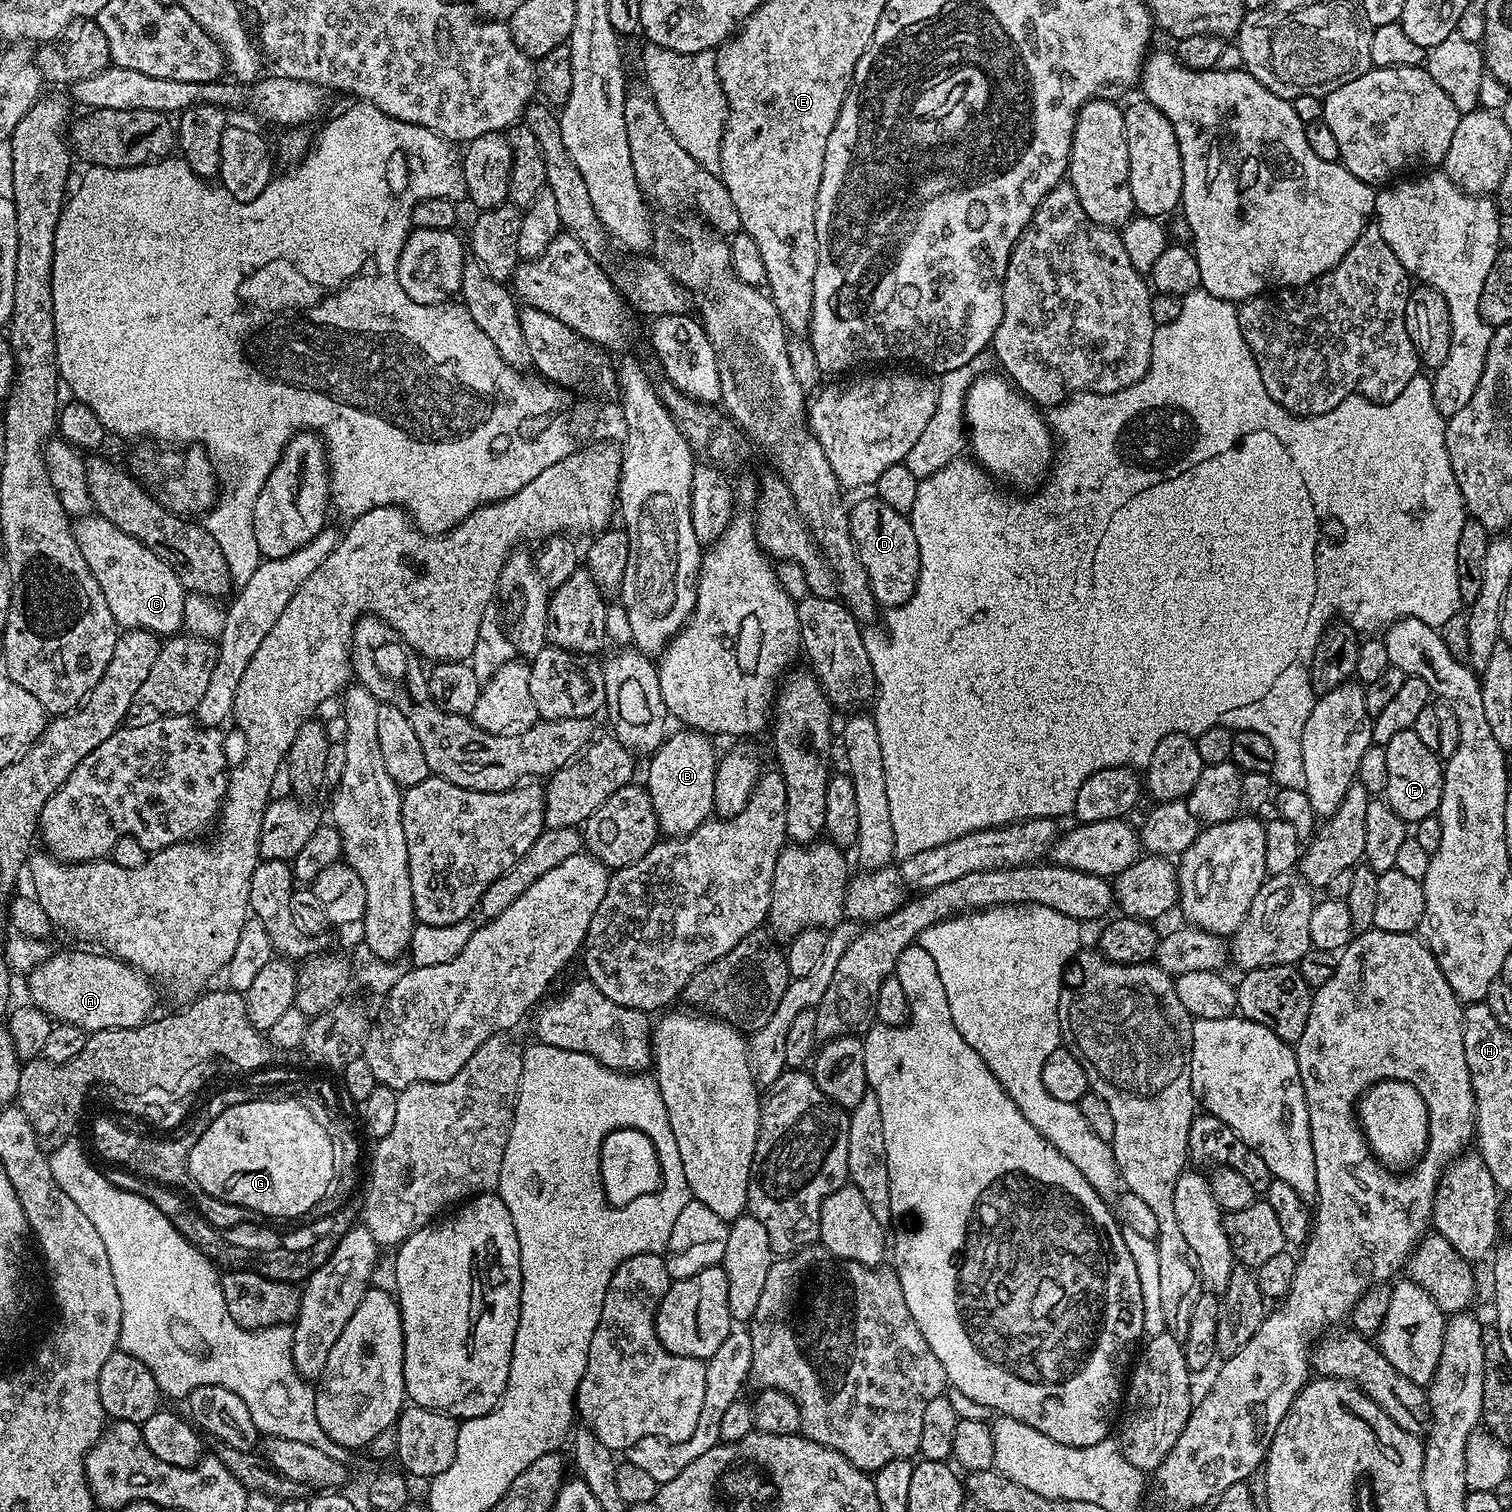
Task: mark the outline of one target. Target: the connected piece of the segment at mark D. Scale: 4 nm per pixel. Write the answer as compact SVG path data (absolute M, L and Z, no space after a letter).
M869 494L865 500L858 501L850 508L848 525L877 605L889 609L905 604L916 593L920 573L918 538L914 538L911 519L905 513L886 506L886 502L875 495Z

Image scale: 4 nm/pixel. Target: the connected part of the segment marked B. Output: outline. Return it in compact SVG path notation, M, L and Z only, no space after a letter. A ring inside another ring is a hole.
M681 730L651 753L646 787L654 802L658 826L665 837L689 836L713 815L718 752L712 749L711 743L713 741L703 732Z

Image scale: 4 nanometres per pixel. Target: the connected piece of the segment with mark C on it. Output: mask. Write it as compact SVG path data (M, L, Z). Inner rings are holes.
M99 514L79 517L74 531L86 566L90 566L102 594L106 594L106 606L110 606L110 614L114 614L117 629L154 632L167 638L184 628L184 587L178 574L158 558L153 548L142 546L138 538L126 534L126 530L118 530L114 522Z

